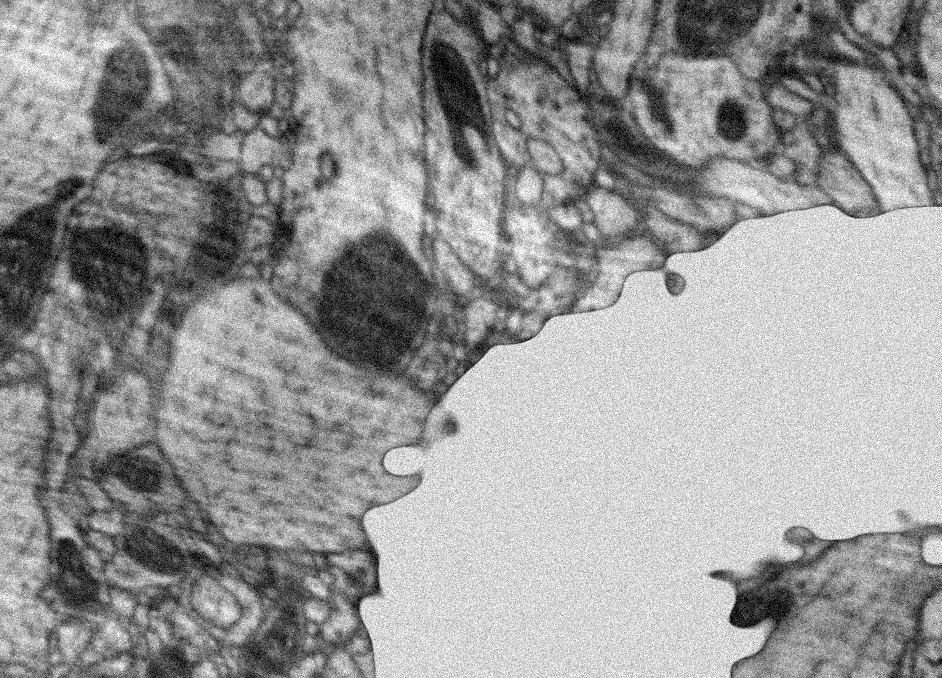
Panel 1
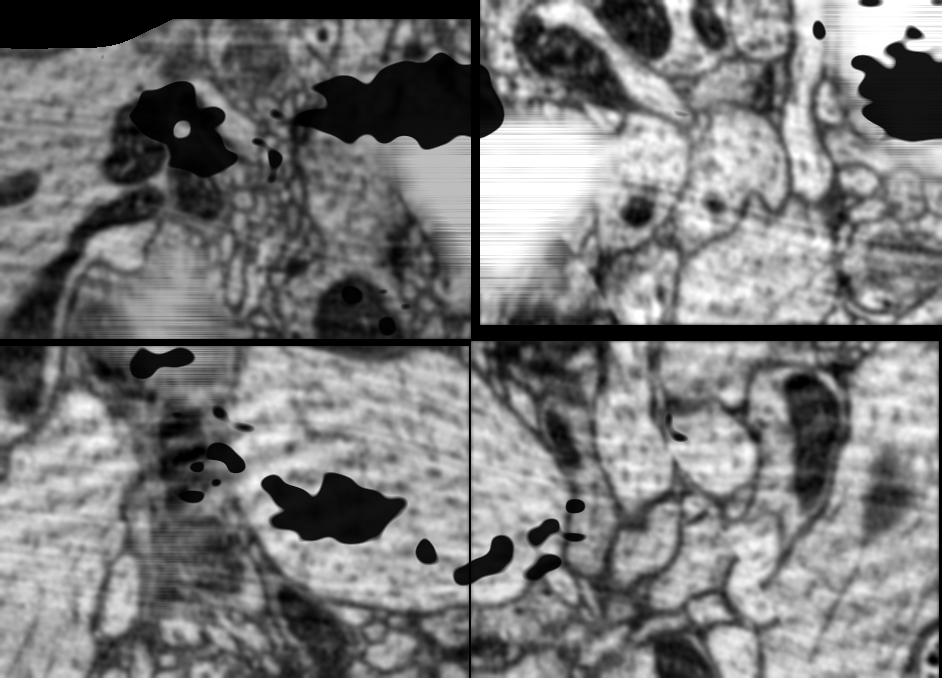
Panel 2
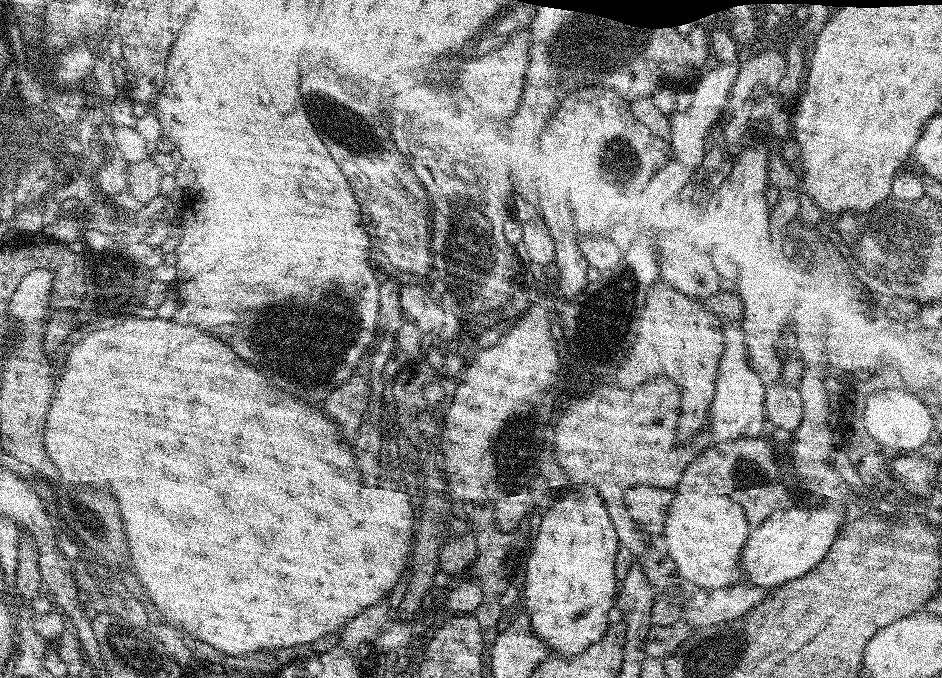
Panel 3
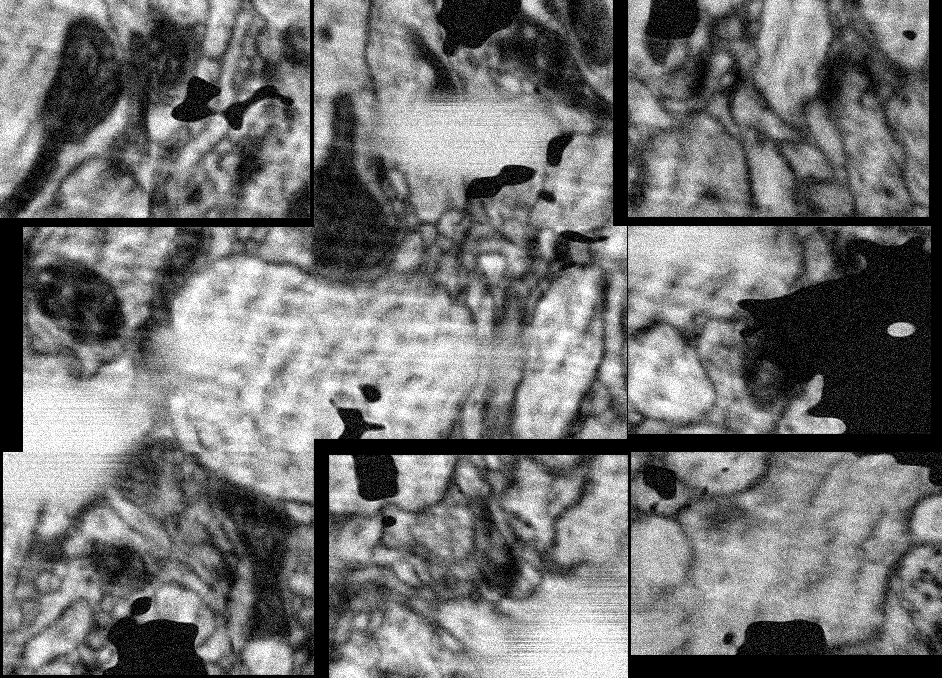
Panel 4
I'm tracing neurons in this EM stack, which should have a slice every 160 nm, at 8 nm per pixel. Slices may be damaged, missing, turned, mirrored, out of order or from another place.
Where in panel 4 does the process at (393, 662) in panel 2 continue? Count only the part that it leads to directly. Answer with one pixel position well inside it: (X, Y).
(354, 548)

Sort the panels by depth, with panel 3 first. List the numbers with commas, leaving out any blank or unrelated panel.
3, 1, 4, 2

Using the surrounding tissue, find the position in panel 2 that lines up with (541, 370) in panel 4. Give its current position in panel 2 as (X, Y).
(624, 498)

